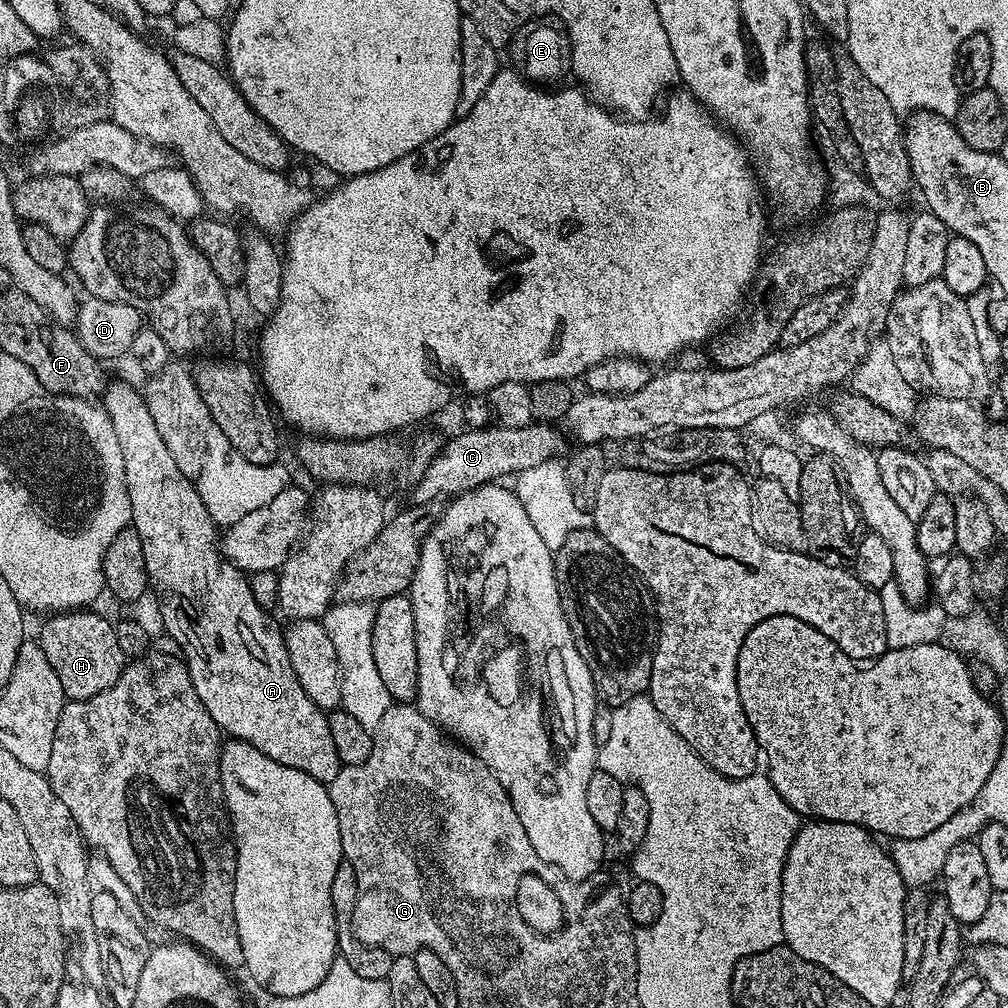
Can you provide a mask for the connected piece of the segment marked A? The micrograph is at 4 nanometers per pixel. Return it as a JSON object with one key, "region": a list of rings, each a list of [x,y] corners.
{"region":[[[109,379],[102,393],[102,407],[110,418],[112,433],[117,436],[118,446],[122,450],[126,490],[132,507],[130,527],[136,531],[138,538],[142,538],[142,554],[146,557],[146,570],[148,571],[148,582],[151,591],[153,593],[155,591],[160,592],[160,620],[164,623],[165,630],[180,643],[181,650],[179,649],[179,651],[182,653],[184,663],[188,666],[188,673],[194,682],[194,690],[198,690],[198,698],[202,702],[202,706],[206,706],[210,718],[214,718],[214,722],[220,727],[221,733],[237,740],[245,740],[250,746],[262,750],[262,754],[274,758],[274,762],[282,762],[282,766],[302,770],[302,774],[310,774],[310,778],[314,778],[319,784],[325,786],[332,784],[334,778],[338,778],[342,765],[338,758],[338,750],[334,750],[334,742],[330,739],[330,726],[328,725],[325,709],[320,708],[314,702],[310,702],[306,690],[302,690],[302,686],[294,674],[294,668],[290,666],[290,654],[286,654],[284,632],[272,621],[273,613],[267,608],[258,606],[258,602],[254,602],[254,594],[250,594],[248,576],[241,572],[239,568],[235,568],[229,560],[225,560],[223,551],[218,547],[217,525],[213,524],[212,516],[202,502],[200,491],[196,489],[193,477],[182,474],[182,470],[178,470],[170,450],[166,447],[166,442],[162,442],[162,434],[158,434],[158,426],[154,423],[154,418],[150,414],[150,406],[146,406],[141,389],[139,387],[135,388],[132,384],[127,384],[124,380]]]}

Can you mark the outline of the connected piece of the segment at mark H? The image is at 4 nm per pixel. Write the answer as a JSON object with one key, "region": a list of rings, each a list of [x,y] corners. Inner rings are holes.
{"region":[[[64,610],[49,615],[52,617],[40,628],[40,649],[46,654],[46,662],[54,666],[54,674],[58,674],[58,682],[62,682],[68,700],[94,698],[94,694],[110,690],[110,686],[118,682],[126,663],[113,621],[88,611],[92,610]]]}

